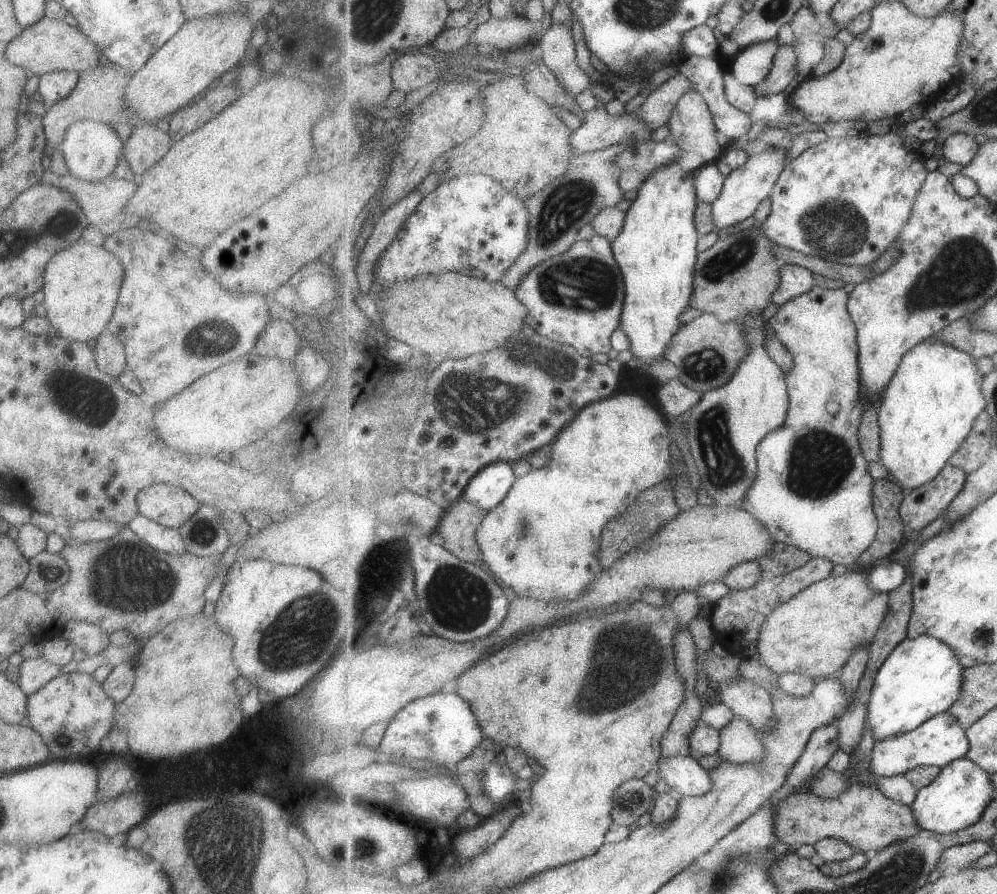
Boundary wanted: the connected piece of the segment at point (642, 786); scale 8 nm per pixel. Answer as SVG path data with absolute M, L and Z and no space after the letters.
M631 779L621 784L612 804L612 822L631 826L645 812L651 813L656 804L657 792L641 779Z

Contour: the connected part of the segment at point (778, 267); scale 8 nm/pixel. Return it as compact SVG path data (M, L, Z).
M758 222L752 228L719 238L713 246L697 256L695 295L691 307L703 313L714 313L723 322L742 322L745 318L761 315L769 306L769 302L772 302L773 294L780 288L781 272L786 266L786 263L776 256L776 246L779 245L766 236L761 223Z

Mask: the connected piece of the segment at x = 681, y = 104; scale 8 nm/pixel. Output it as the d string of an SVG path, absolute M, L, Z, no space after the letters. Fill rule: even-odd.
M691 88L677 102L668 126L669 133L685 152L703 154L712 163L724 155L727 142L718 136L710 106L699 90Z

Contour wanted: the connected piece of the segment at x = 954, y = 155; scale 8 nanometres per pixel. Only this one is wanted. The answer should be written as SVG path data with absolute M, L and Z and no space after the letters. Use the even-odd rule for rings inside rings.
M956 133L949 135L942 148L944 158L949 163L955 163L962 167L971 164L981 151L981 139L975 135Z

